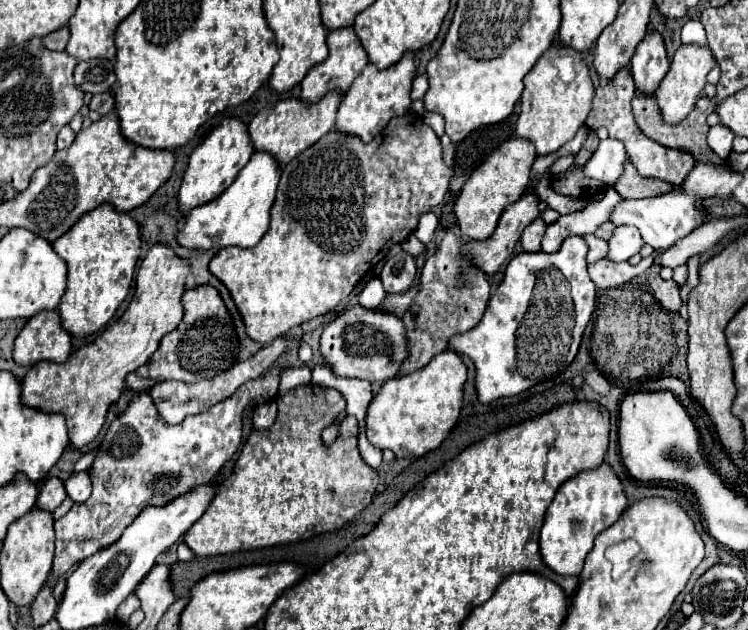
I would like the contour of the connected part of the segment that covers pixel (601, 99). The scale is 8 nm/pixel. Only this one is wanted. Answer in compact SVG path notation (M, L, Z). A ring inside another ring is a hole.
M624 67L616 73L616 77L612 77L604 87L598 87L596 89L596 97L594 97L594 103L592 103L592 111L586 119L586 125L590 129L598 129L598 127L606 127L610 137L614 139L620 139L624 145L626 145L626 153L632 161L632 165L640 171L642 177L656 177L656 179L662 179L662 181L668 181L670 185L680 185L680 181L684 181L686 173L694 167L694 157L690 151L682 151L682 149L672 149L672 147L664 147L660 143L656 143L654 139L648 139L640 127L636 125L634 121L634 115L632 115L632 107L630 107L630 101L632 101L632 93L634 93L634 81L632 81L632 75L630 75L630 69Z

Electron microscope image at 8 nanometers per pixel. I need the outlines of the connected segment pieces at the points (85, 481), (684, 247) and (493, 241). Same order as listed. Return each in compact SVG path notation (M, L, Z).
M86 471L72 473L66 479L64 485L66 485L68 497L72 497L74 503L84 503L90 497L90 493L92 493L92 481L90 481L90 475Z
M710 219L708 223L704 223L700 229L696 229L692 235L680 239L672 249L662 251L658 255L658 263L662 267L678 267L682 263L686 263L690 257L694 255L702 255L710 249L714 249L714 245L726 237L732 229L732 221L728 219Z
M524 193L516 203L504 209L492 237L486 241L466 239L466 253L472 255L472 261L476 261L480 269L486 269L488 275L496 273L498 267L512 257L524 227L542 215L538 205L540 199L536 193Z

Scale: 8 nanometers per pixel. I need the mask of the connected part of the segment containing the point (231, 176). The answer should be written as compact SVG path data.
M224 117L220 127L216 127L190 155L188 169L184 173L184 179L178 191L180 211L188 213L198 205L204 205L206 201L216 199L236 179L238 171L248 163L252 153L254 153L254 145L252 145L246 123L240 117Z

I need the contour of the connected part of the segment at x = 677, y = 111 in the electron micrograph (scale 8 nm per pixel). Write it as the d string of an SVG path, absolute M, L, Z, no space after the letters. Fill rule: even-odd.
M682 45L676 51L676 55L670 63L670 71L666 73L666 77L662 79L662 83L654 91L654 97L656 97L656 103L660 107L660 115L662 115L664 123L678 125L690 115L690 111L696 105L698 95L702 93L702 89L706 85L706 75L714 65L716 65L716 59L712 57L712 51L708 47L702 49L698 45Z

